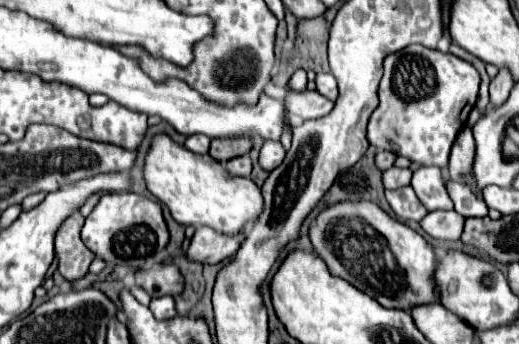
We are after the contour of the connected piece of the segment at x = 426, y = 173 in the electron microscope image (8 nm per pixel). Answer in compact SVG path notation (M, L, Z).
M417 168L413 170L413 190L421 204L433 212L433 210L451 210L451 198L447 196L445 178L439 168Z

